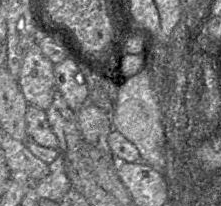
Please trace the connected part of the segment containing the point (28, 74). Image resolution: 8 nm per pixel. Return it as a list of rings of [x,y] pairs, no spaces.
[[[35,43],[23,59],[19,73],[19,86],[29,105],[46,111],[57,91],[54,64],[42,53]]]

